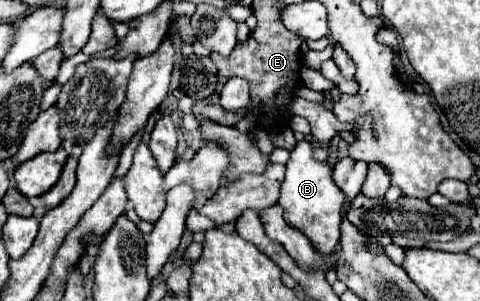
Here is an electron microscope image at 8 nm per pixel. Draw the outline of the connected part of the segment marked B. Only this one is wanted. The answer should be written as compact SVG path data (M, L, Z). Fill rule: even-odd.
M297 143L287 161L287 175L281 185L279 205L285 209L287 225L299 229L305 237L309 237L311 245L319 255L329 255L339 245L339 223L343 209L343 193L331 179L333 163L313 159L311 143Z

